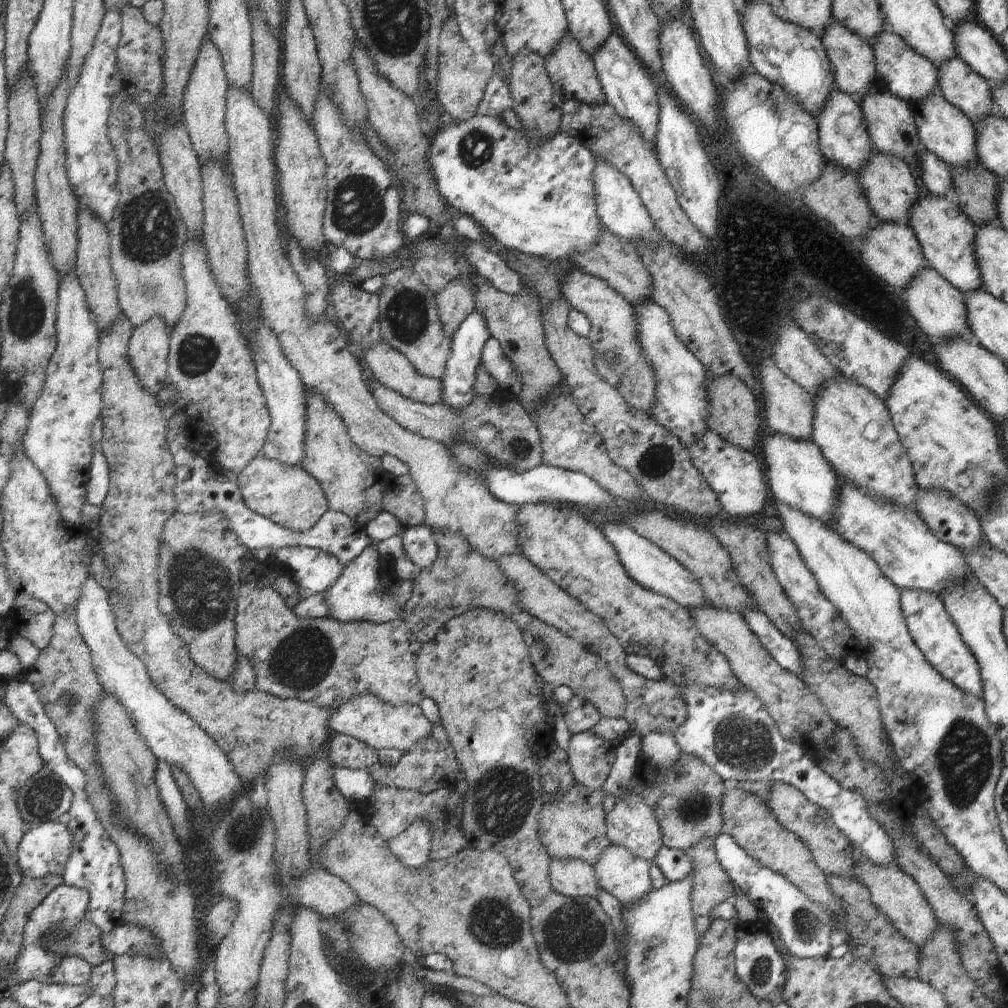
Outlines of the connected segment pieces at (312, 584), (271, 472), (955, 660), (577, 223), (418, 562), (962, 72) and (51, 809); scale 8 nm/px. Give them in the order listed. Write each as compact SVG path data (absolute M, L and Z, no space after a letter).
M282 547L273 554L290 568L297 586L314 595L324 594L340 578L345 567L336 557L319 548Z
M259 454L236 477L244 504L285 529L307 531L330 509L320 483L298 465L282 464Z
M900 589L901 609L910 636L925 659L946 679L976 698L983 698L980 667L970 647L962 640L939 596L920 589Z
M474 115L470 120L457 122L450 120L449 117L433 132L433 138L429 146L429 164L435 185L443 198L446 198L447 204L455 212L462 215L468 215L473 221L483 225L483 228L506 249L516 250L527 255L535 257L544 257L553 261L562 260L564 257L571 258L572 253L582 252L586 247L591 247L598 239L601 233L599 224L602 223L597 213L595 203L595 188L593 185L595 161L591 152L574 136L558 132L551 139L544 141L543 144L535 147L529 145L529 140L523 137L523 134L513 127L506 125L504 120L498 116L492 115Z
M426 525L403 528L400 534L408 558L420 569L432 566L437 560L437 542Z
M960 57L946 59L936 66L938 92L972 122L979 122L988 115L1001 115L994 102L990 83Z
M46 765L29 778L19 788L19 813L32 827L46 821L58 820L64 812L69 812L73 792Z

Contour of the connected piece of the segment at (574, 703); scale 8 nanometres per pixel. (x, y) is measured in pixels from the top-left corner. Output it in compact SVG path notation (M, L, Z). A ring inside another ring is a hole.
M578 695L570 699L563 712L563 719L572 735L592 730L600 718L598 709Z

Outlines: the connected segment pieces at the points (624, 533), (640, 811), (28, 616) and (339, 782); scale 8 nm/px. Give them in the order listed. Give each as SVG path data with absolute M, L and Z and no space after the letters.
M607 521L599 528L606 540L614 546L624 570L644 588L649 588L666 598L672 599L686 610L712 605L705 600L704 591L695 576L667 552L636 534L626 523Z
M628 795L616 801L615 807L606 815L607 837L615 845L625 846L634 856L650 861L663 845L660 825L653 810L638 795Z
M18 592L15 604L6 618L6 627L8 631L16 632L16 634L27 638L37 649L43 649L48 646L53 631L55 612L41 600L26 596L24 593Z
M333 768L335 788L350 804L362 805L373 793L375 782L366 769Z

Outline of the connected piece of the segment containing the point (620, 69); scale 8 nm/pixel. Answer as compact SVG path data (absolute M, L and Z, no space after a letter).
M612 32L603 46L591 54L591 59L606 102L611 104L622 118L636 125L643 139L655 148L659 111L657 88L652 78L648 76L648 71L638 62L638 56L634 50L616 32Z

